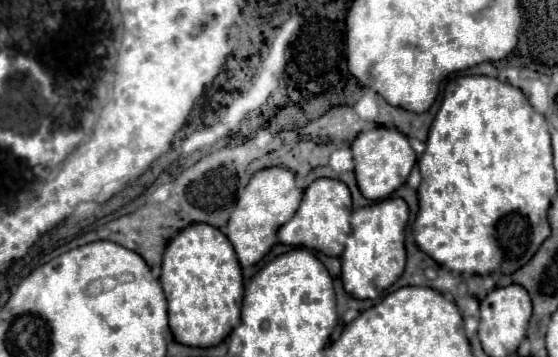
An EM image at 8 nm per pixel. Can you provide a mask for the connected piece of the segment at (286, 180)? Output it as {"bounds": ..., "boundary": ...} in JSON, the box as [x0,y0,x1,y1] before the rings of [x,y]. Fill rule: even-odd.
{"bounds":[226,168,302,268],"boundary":[[[266,168],[252,176],[250,184],[236,202],[236,208],[226,226],[226,236],[234,246],[242,268],[260,262],[268,254],[268,250],[276,244],[278,228],[296,214],[300,200],[302,200],[302,190],[296,188],[296,180],[290,170]]]}

